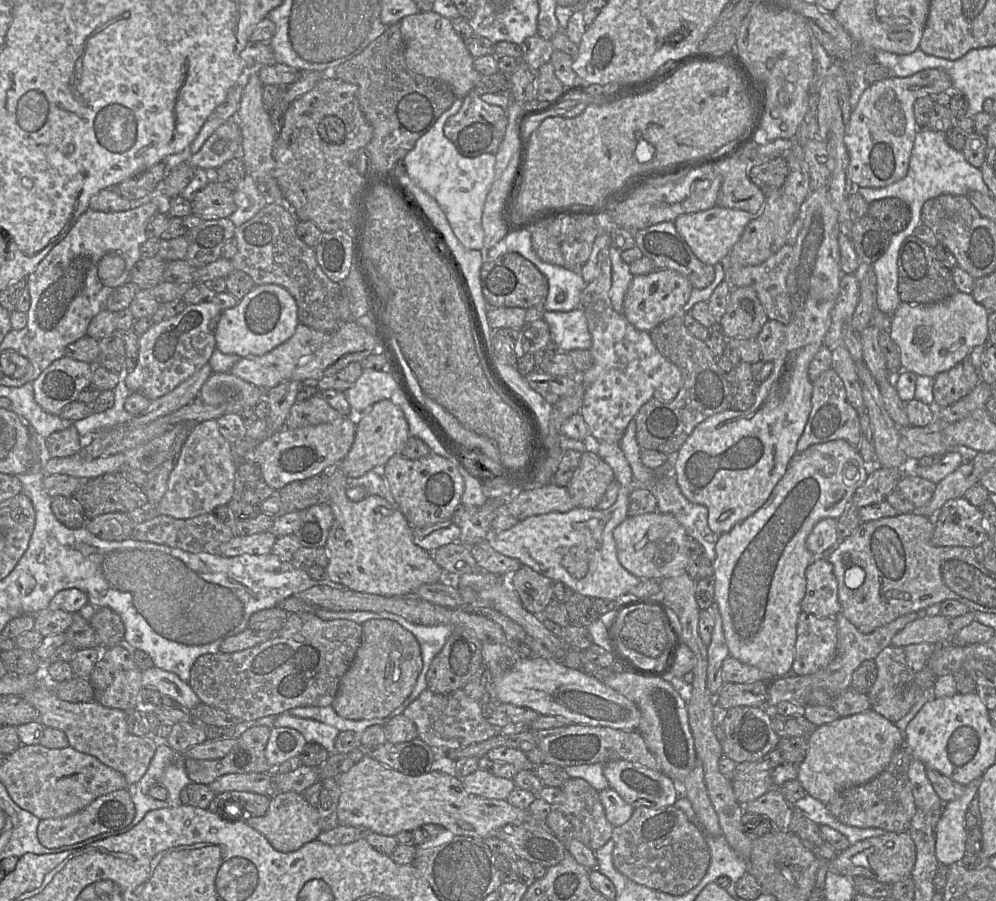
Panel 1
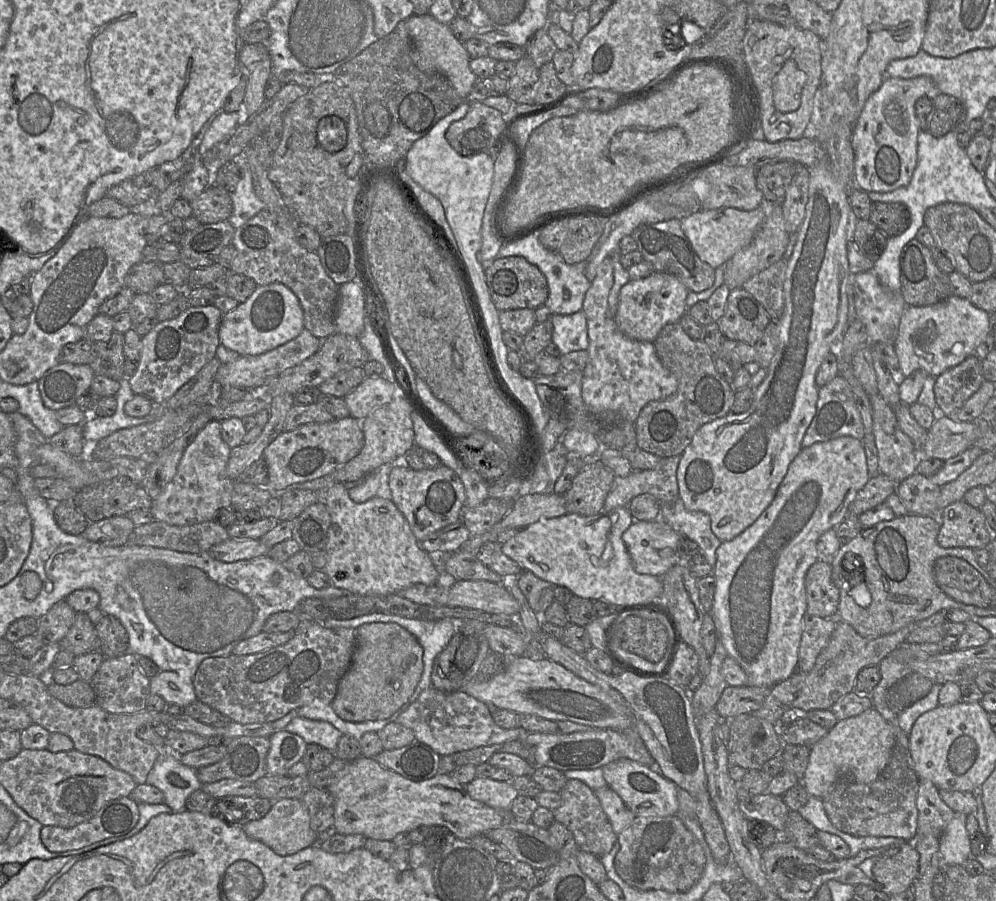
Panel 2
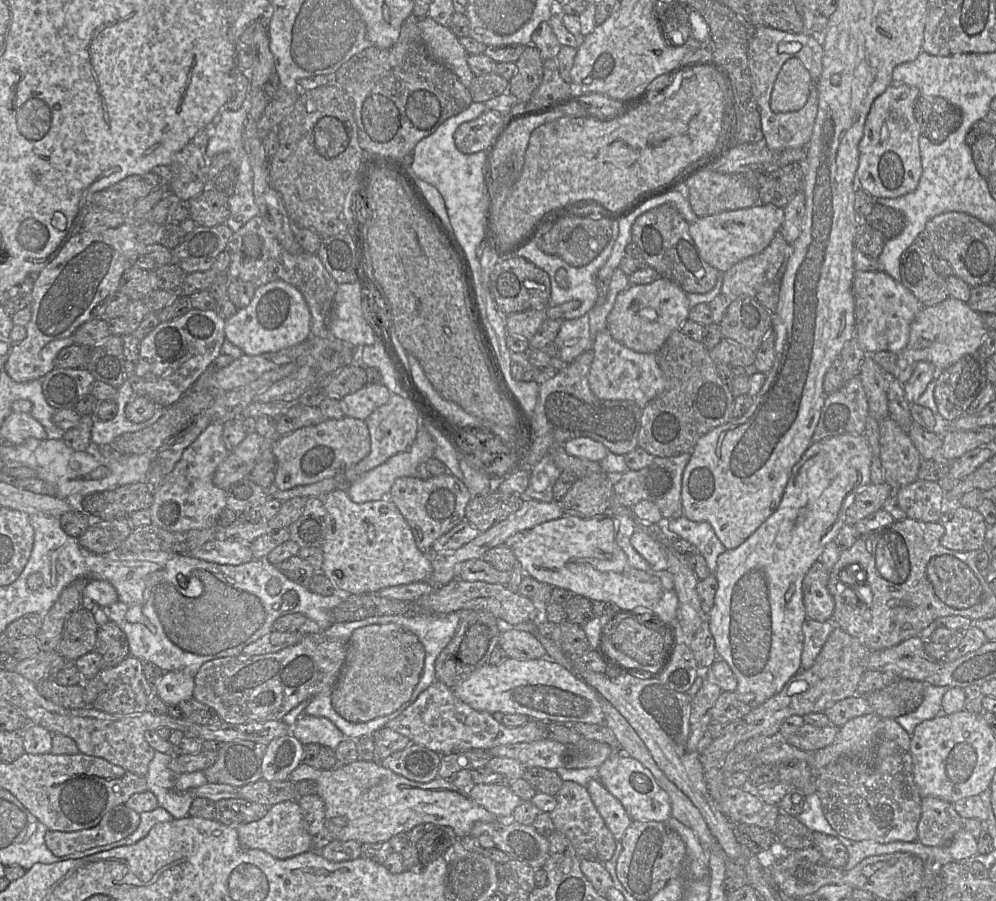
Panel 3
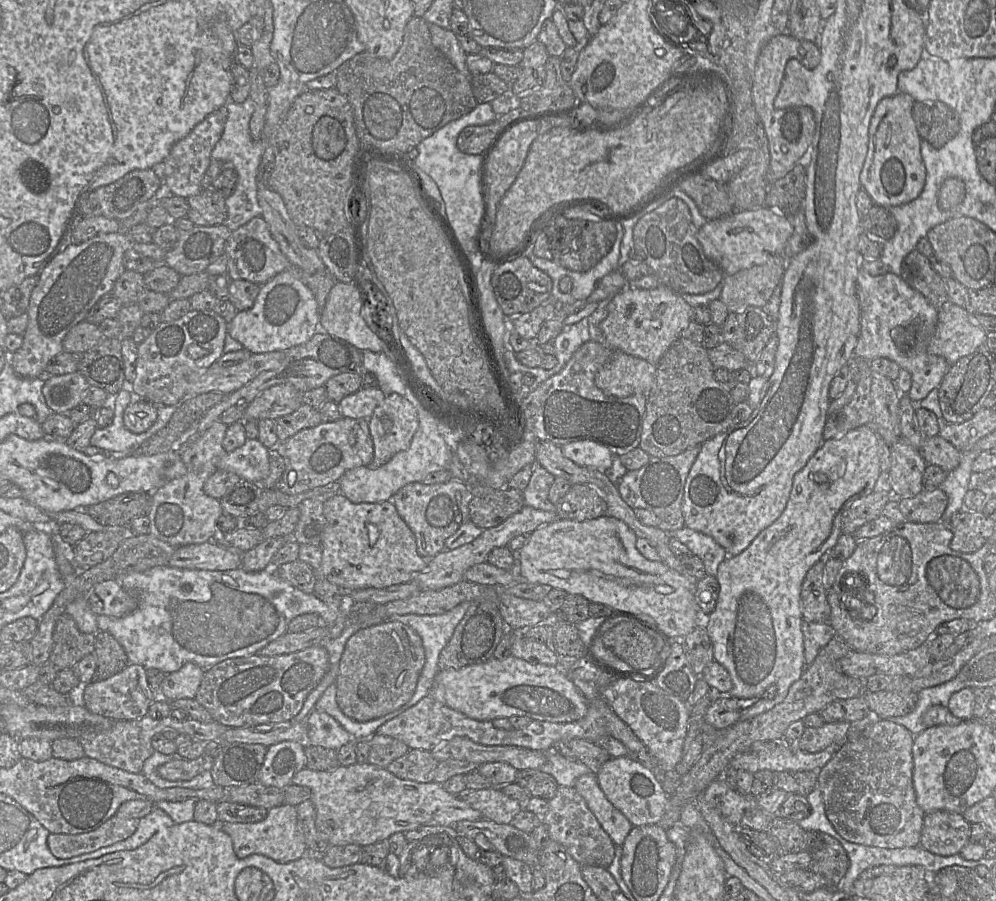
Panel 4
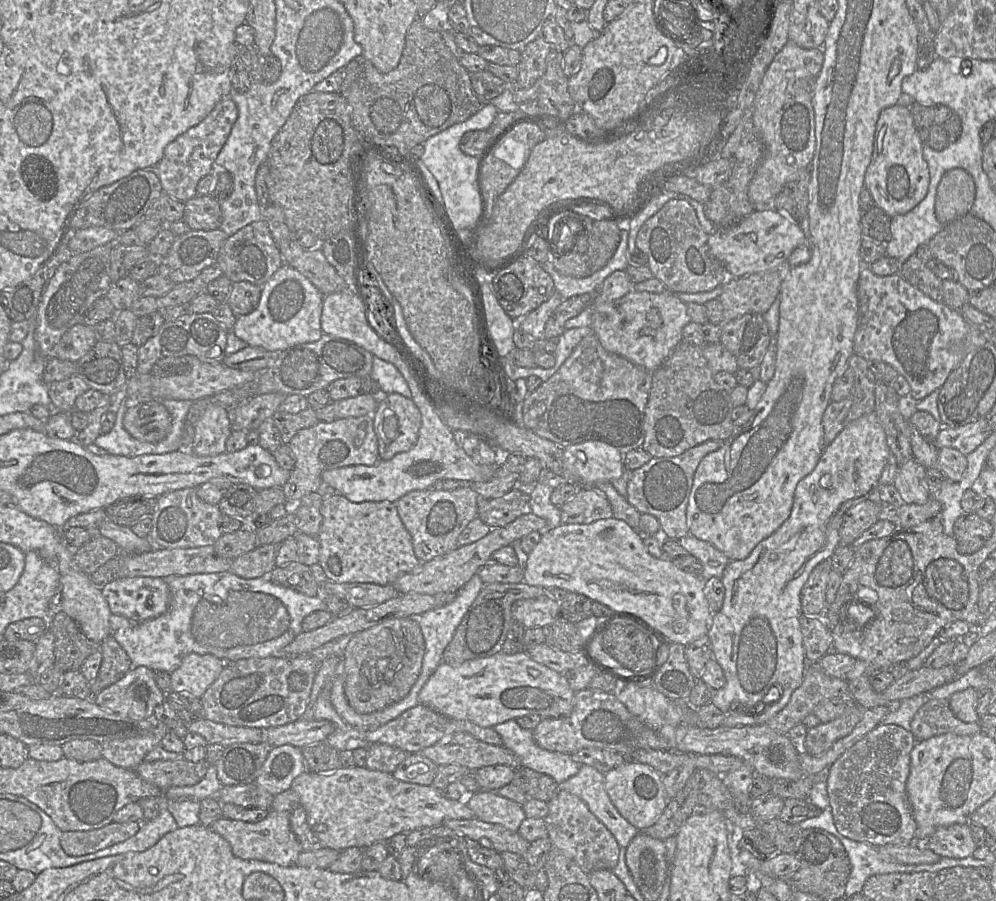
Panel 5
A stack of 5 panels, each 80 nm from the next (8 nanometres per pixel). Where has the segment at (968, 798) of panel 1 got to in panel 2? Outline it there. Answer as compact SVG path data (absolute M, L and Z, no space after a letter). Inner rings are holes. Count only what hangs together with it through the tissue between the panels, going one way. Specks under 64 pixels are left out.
M955 812L954 817L939 837L942 865L963 865L971 857L970 834L966 829L964 813Z

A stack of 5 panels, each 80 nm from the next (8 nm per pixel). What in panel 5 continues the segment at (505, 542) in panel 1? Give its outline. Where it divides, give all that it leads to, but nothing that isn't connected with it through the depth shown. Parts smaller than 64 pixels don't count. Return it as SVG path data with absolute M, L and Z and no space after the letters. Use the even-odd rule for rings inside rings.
M611 517L601 519L590 524L561 524L555 528L545 530L539 543L528 554L526 566L524 569L523 582L530 586L539 586L543 588L565 589L572 593L583 594L592 601L599 602L613 611L629 611L645 621L653 630L664 636L667 642L679 643L684 646L698 640L708 633L713 613L709 609L708 601L704 595L704 580L696 575L687 573L679 569L670 559L665 557L653 557L643 544L643 535L631 528L623 520Z

